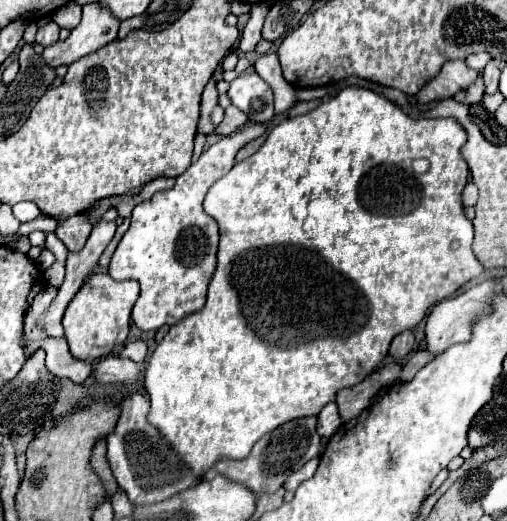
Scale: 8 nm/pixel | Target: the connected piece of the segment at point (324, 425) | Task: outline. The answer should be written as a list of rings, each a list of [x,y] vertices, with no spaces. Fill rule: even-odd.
[[[329,402],[317,416],[317,434],[329,438],[337,432],[339,426],[341,426],[341,420],[339,420],[339,412],[337,412],[337,404]]]

